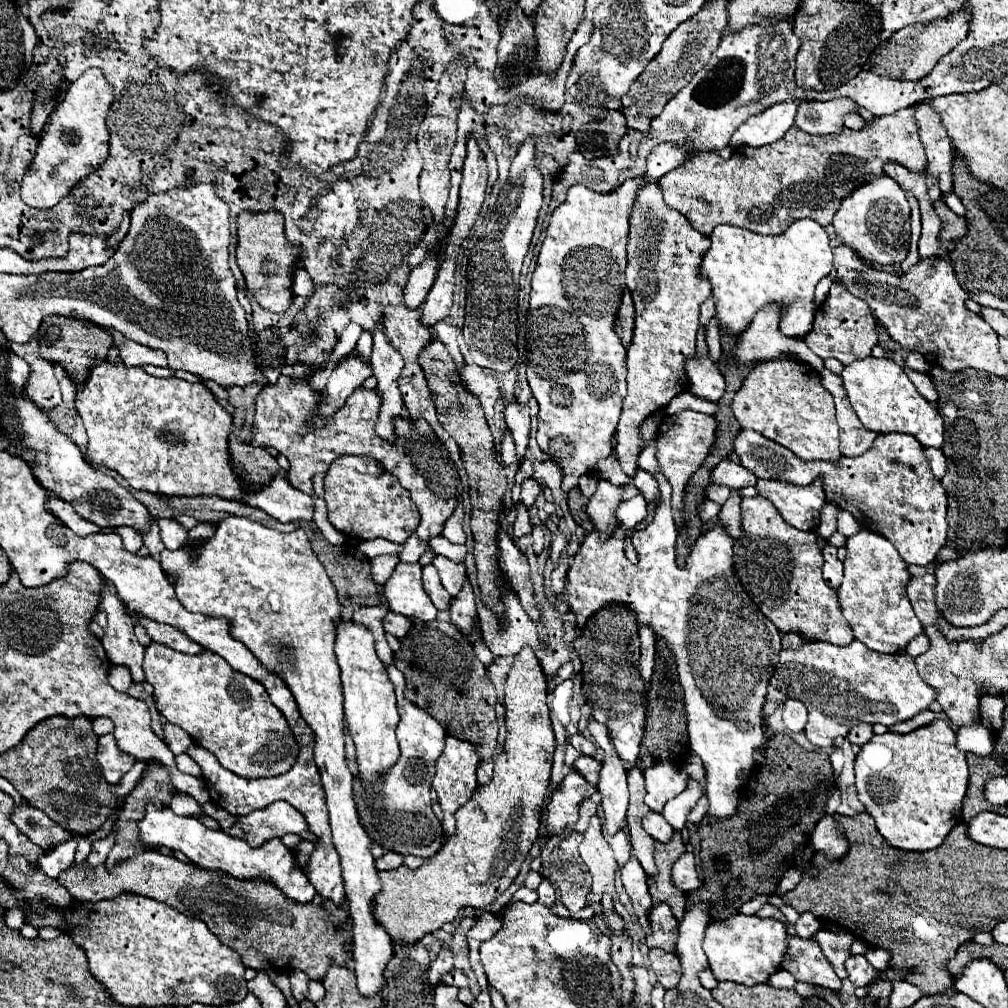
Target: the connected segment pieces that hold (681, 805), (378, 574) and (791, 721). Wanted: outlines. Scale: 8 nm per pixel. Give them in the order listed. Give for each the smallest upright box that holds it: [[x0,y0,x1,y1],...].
[[663,778,701,830],[369,556,399,592],[783,700,807,732]]

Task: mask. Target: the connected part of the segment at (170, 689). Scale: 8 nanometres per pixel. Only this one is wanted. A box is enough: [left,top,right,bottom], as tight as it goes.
[143,642,299,778]

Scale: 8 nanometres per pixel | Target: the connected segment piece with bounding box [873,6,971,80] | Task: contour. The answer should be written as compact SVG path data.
M965 6L963 10L953 12L947 18L937 18L929 24L917 22L917 24L911 24L899 32L895 32L887 42L879 44L873 50L873 60L875 60L873 66L877 66L877 74L907 78L907 80L925 78L933 70L933 66L937 64L937 60L941 56L951 52L961 40L967 38L969 18L971 18L971 10Z

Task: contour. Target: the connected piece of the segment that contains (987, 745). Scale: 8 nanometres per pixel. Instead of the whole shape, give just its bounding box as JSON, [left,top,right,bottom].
[957,726,995,758]

